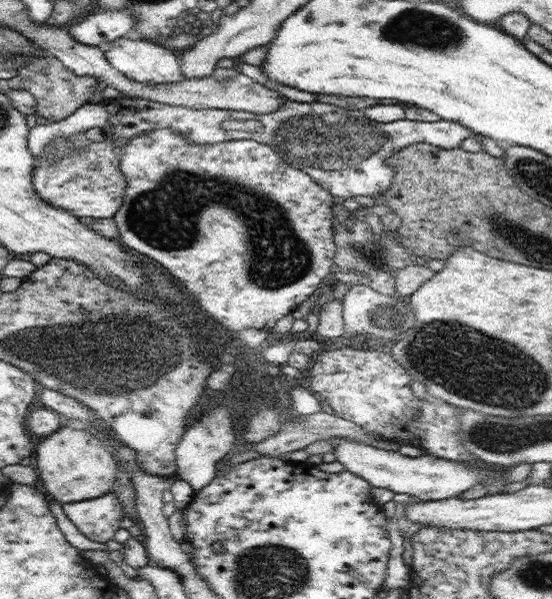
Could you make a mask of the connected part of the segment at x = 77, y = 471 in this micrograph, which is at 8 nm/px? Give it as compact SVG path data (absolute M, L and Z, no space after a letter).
M65 423L39 444L34 449L34 460L38 460L37 473L40 475L41 489L58 503L96 499L110 493L115 485L118 461L114 461L112 453L104 449L104 441L100 441L93 430Z

